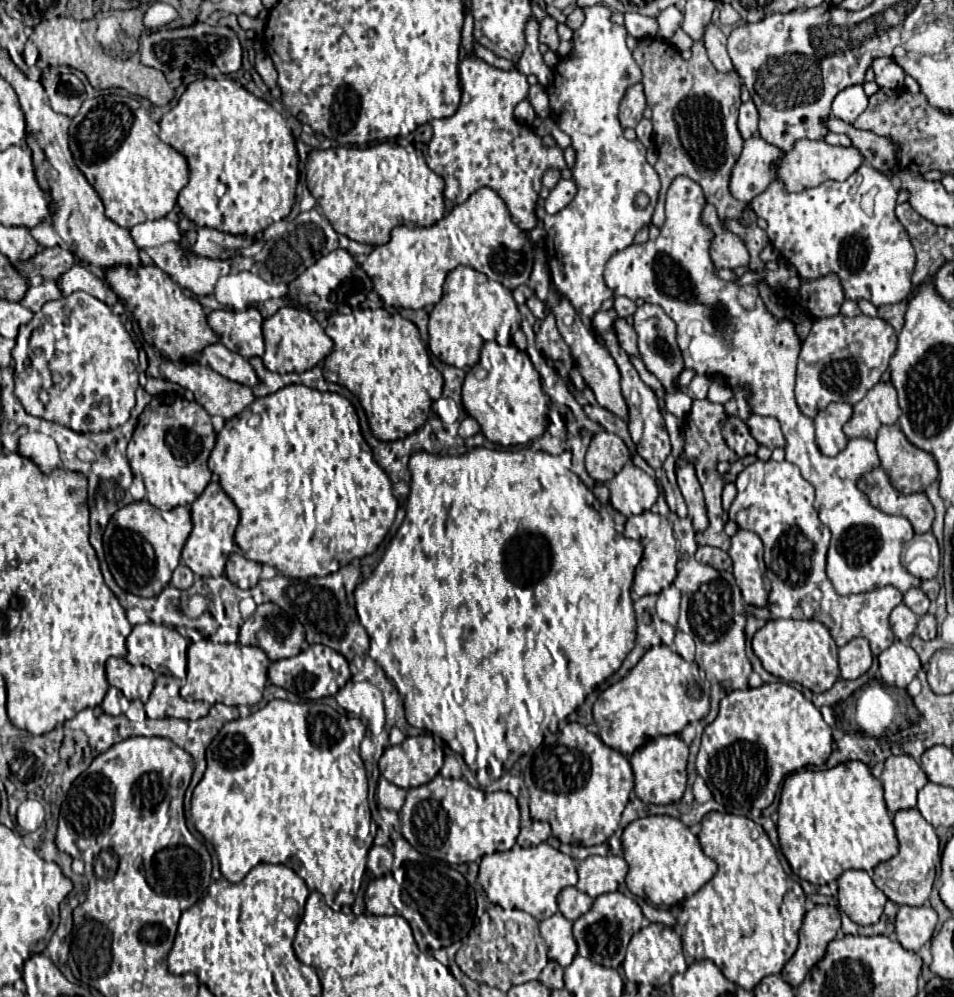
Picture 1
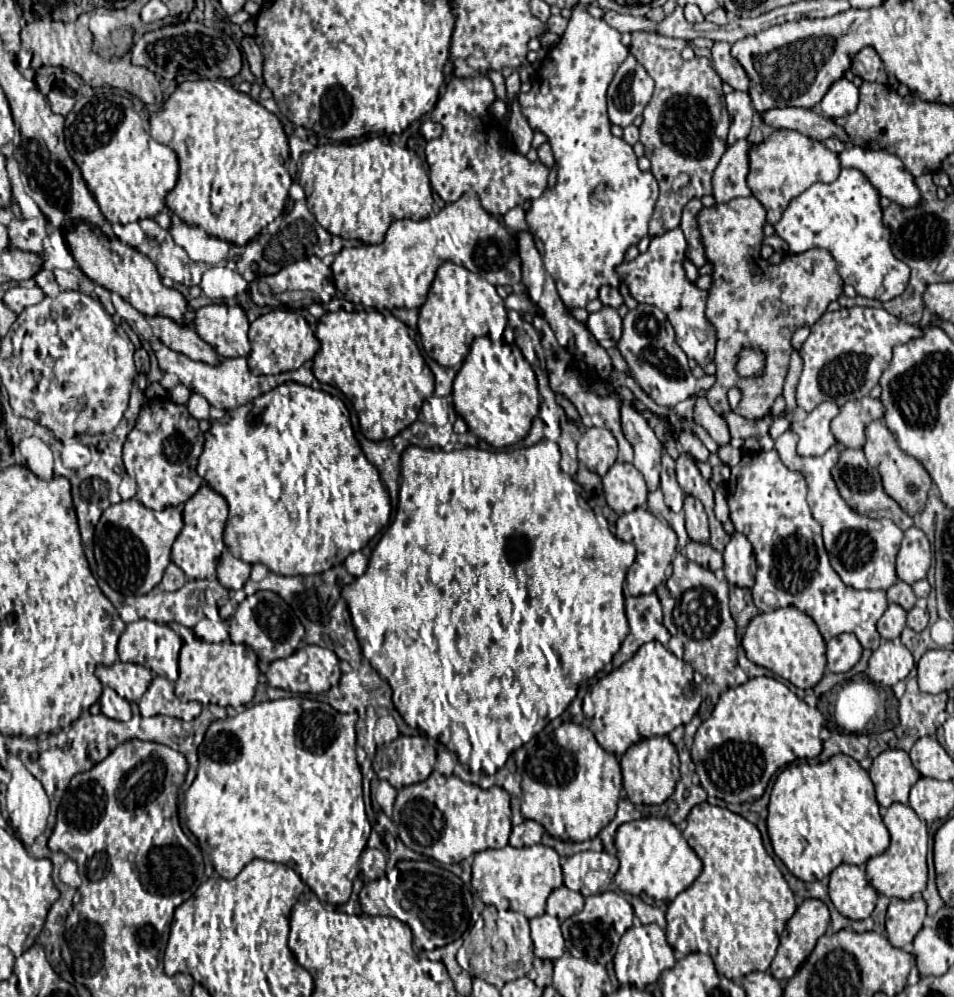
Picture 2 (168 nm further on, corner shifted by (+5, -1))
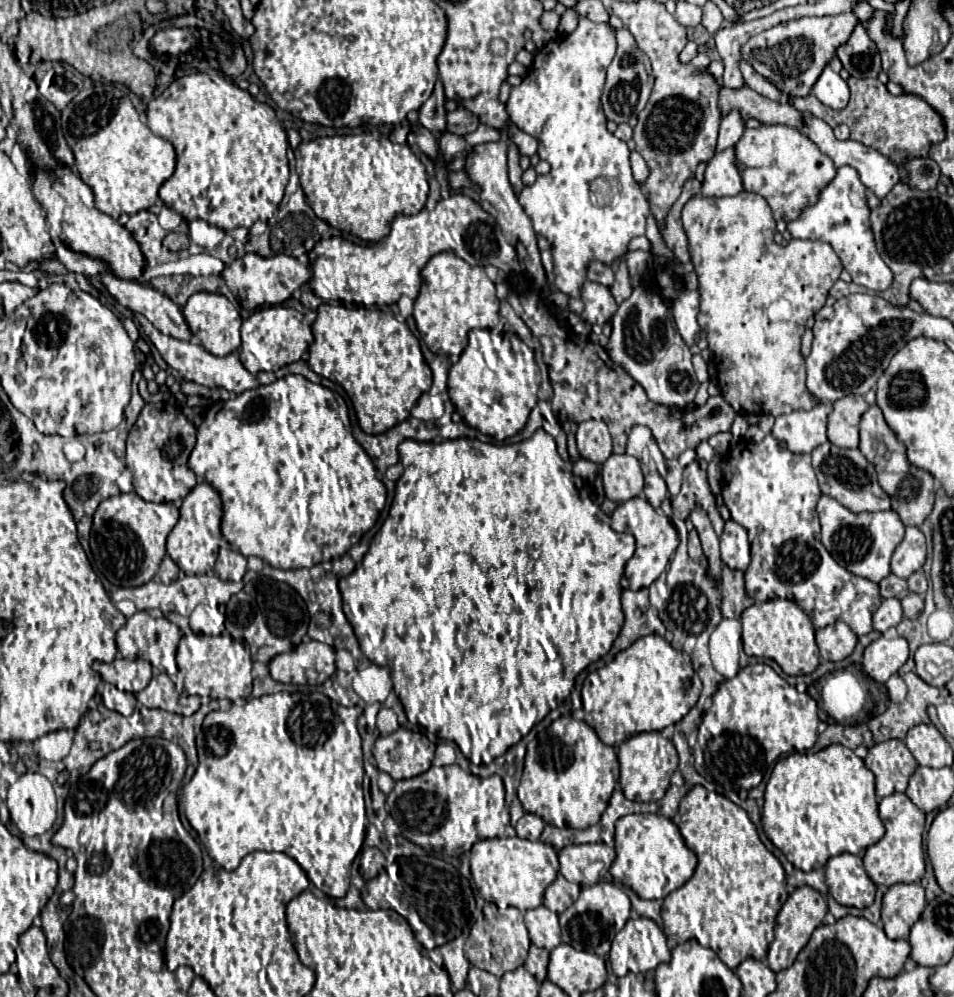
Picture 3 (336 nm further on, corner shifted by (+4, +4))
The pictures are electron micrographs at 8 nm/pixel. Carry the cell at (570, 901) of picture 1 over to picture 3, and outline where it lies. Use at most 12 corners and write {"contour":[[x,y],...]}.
{"contour":[[558,875],[544,893],[544,905],[562,913],[580,887]]}

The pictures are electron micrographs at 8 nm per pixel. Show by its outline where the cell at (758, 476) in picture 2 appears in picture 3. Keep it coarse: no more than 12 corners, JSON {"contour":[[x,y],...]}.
{"contour":[[768,433],[724,461],[746,593],[870,633],[878,585],[820,541],[810,455]]}

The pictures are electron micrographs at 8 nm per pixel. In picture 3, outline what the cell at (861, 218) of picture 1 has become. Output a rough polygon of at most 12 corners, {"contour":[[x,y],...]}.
{"contour":[[840,167],[816,203],[786,225],[834,247],[852,283],[894,273],[876,251],[866,187]]}

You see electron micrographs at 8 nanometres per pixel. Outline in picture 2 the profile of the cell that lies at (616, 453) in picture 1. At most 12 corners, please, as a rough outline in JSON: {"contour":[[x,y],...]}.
{"contour":[[587,428],[579,462],[605,476],[615,464],[617,440],[607,428]]}

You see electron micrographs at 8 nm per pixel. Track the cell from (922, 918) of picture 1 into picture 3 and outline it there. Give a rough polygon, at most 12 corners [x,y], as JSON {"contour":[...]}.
{"contour":[[920,883],[892,885],[882,903],[890,939],[906,939],[926,907]]}

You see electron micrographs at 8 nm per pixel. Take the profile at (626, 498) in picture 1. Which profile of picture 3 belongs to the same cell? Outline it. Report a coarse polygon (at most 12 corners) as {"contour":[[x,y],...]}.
{"contour":[[610,455],[602,465],[606,497],[630,501],[644,489],[640,461]]}

